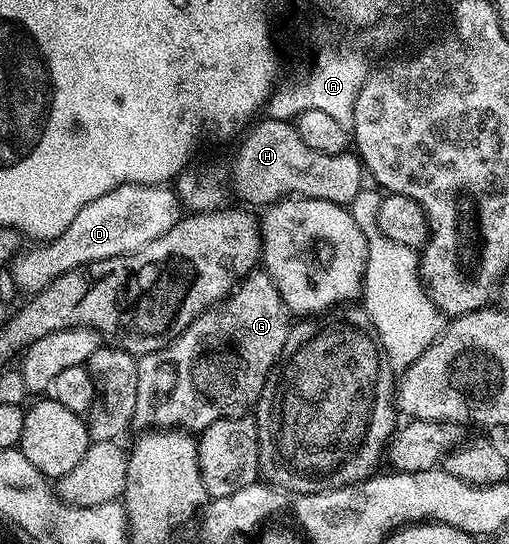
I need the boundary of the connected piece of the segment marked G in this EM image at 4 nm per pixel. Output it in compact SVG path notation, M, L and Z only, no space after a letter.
M253 271L247 278L241 280L235 291L225 296L219 304L213 304L211 308L206 309L198 318L194 318L194 322L190 322L190 326L186 326L186 330L172 345L137 359L138 394L134 398L134 410L132 411L132 419L130 421L131 427L133 429L135 427L140 428L139 430L183 430L189 434L199 434L204 431L206 426L210 426L219 420L225 420L227 416L245 415L259 400L264 384L268 380L268 375L272 372L272 368L282 354L282 346L286 346L289 327L290 313L288 307L284 305L282 298L278 294L276 283L274 283L267 271Z

